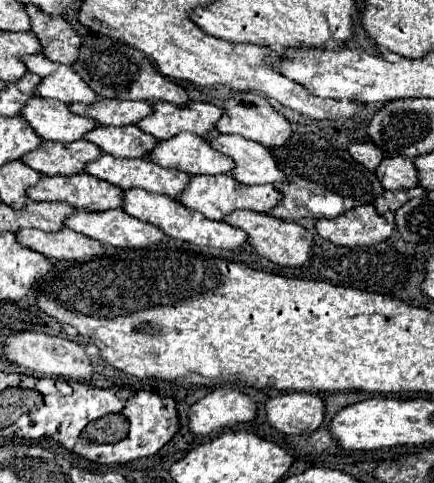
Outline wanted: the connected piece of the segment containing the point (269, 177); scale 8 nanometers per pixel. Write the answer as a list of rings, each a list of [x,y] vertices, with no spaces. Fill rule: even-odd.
[[[218,135],[210,143],[220,153],[232,157],[236,165],[236,169],[232,169],[232,175],[238,183],[244,183],[244,185],[270,183],[272,185],[276,181],[286,181],[284,173],[276,167],[272,153],[264,145],[256,141],[248,141],[240,135]]]

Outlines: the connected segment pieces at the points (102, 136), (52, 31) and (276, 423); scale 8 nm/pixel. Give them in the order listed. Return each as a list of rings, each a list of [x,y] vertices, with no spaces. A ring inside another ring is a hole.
[[[98,125],[98,129],[88,131],[84,139],[98,145],[104,153],[114,157],[148,157],[148,153],[158,143],[158,139],[140,131],[136,125],[124,125],[124,127]]]
[[[26,5],[28,17],[32,21],[32,33],[38,37],[42,45],[42,55],[50,61],[72,65],[78,59],[80,39],[76,31],[64,17],[54,17],[48,13],[40,13],[36,5]]]
[[[284,393],[266,403],[268,421],[282,433],[314,431],[324,421],[324,401],[314,393]]]

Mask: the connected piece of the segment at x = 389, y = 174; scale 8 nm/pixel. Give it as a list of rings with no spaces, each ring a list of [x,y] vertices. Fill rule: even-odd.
[[[388,157],[388,159],[384,159],[376,167],[374,175],[378,177],[378,181],[384,189],[410,189],[410,187],[418,185],[416,167],[406,157]]]

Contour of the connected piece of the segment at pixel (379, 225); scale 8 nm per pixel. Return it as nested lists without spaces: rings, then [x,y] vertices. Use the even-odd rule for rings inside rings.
[[[358,205],[340,217],[316,221],[316,233],[342,247],[382,243],[394,233],[394,229],[394,213],[380,215],[372,205]]]

